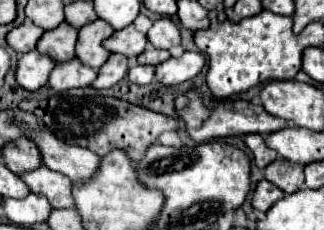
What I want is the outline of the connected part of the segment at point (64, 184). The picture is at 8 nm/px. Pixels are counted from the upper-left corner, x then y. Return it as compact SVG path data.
M40 165L30 173L20 173L20 179L24 179L30 193L46 195L46 199L54 209L66 209L74 205L74 199L70 193L72 181L62 173L54 173L48 167Z

